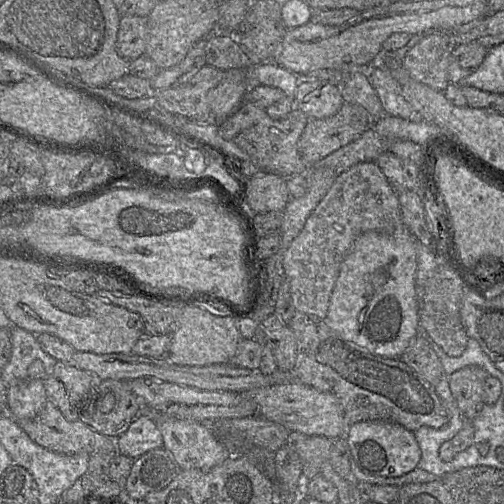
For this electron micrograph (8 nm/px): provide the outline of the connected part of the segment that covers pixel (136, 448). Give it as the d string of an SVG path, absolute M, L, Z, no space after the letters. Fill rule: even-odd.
M147 415L136 416L127 430L117 438L118 453L131 459L162 446L162 435L154 420Z

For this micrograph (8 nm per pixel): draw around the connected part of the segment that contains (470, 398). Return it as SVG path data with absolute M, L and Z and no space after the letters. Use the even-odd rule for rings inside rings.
M469 365L448 378L450 391L464 419L473 420L486 405L484 384L489 373L477 365Z

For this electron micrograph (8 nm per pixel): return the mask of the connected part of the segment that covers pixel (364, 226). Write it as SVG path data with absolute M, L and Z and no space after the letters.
M375 161L358 163L338 175L283 256L296 311L324 319L340 264L355 239L369 231L393 233L401 223L397 192Z

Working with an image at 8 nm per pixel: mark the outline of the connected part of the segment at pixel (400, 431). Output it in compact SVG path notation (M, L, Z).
M361 421L348 426L346 441L351 458L367 475L400 477L418 468L421 450L414 432L389 421Z

